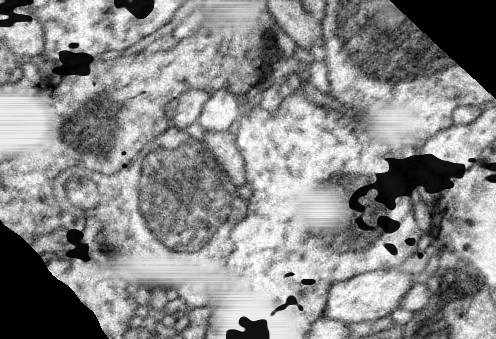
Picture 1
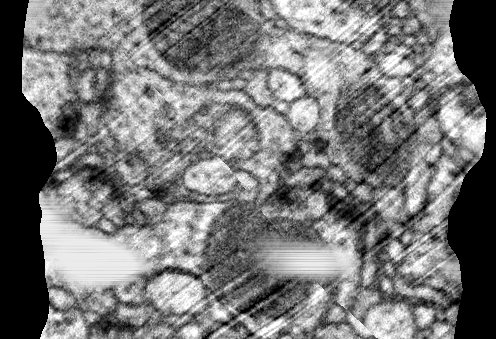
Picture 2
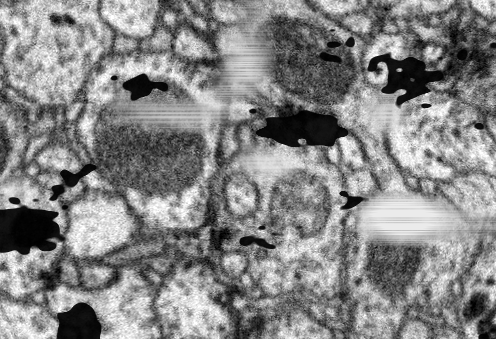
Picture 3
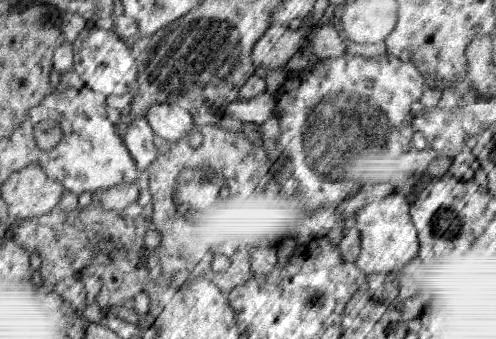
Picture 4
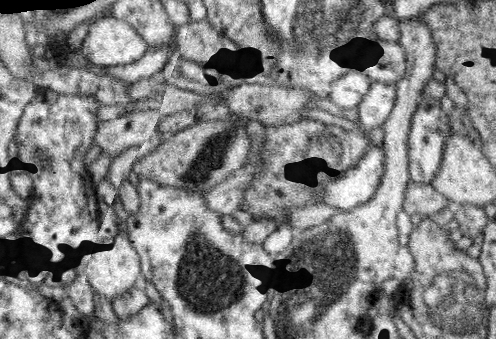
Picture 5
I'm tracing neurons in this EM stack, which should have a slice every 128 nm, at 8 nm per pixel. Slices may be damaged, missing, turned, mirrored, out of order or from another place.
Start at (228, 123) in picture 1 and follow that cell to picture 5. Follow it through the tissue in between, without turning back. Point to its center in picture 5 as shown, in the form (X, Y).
(346, 95)

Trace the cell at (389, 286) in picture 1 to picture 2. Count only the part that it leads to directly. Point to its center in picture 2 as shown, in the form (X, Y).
(174, 291)

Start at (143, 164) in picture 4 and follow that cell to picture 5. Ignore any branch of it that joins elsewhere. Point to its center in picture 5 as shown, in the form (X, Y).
(375, 111)

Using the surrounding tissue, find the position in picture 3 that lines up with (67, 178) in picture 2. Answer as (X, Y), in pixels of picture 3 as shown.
(208, 323)

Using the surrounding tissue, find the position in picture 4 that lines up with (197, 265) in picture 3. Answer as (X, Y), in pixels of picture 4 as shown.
(304, 269)

